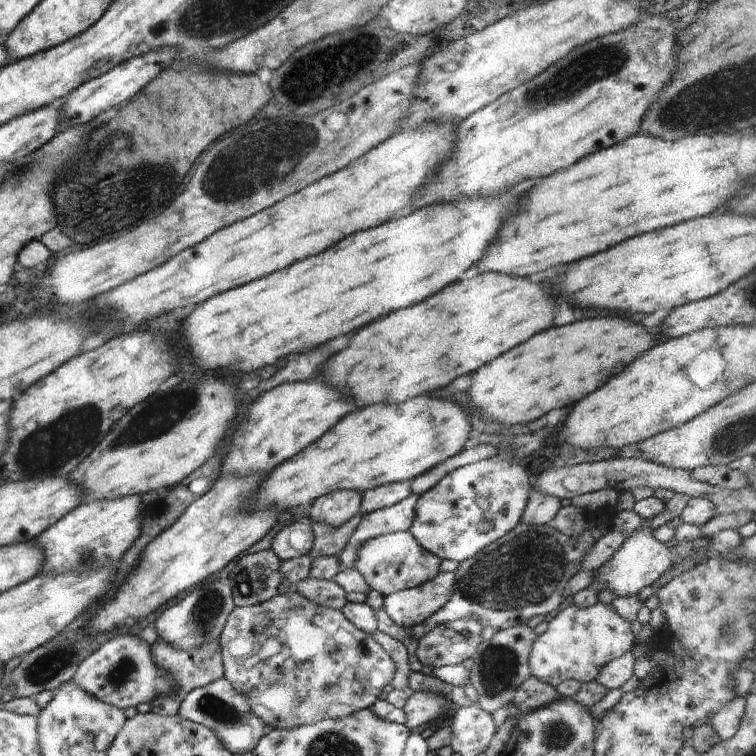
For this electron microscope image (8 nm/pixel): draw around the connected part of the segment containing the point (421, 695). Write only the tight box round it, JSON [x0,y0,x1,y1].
[401,691,455,732]

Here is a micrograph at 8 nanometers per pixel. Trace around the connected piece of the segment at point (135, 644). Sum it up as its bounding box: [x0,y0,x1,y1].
[70,634,174,711]

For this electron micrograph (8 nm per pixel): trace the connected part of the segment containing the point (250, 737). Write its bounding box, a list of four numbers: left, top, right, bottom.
[179,677,265,754]

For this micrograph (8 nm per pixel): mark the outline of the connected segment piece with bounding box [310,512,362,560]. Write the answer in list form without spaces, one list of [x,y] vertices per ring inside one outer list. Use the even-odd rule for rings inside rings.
[[[358,512],[348,522],[339,527],[333,527],[325,523],[314,523],[311,526],[315,536],[310,552],[312,560],[327,554],[338,557],[361,521],[361,518],[362,514]]]

